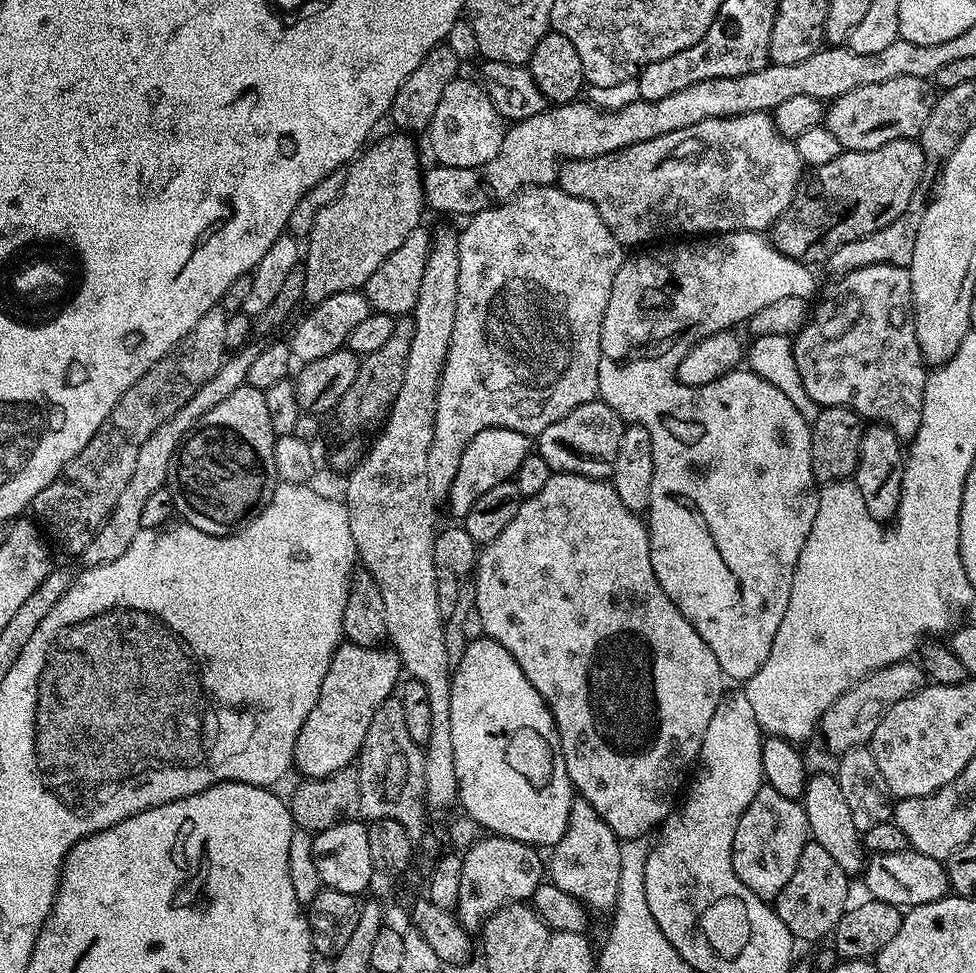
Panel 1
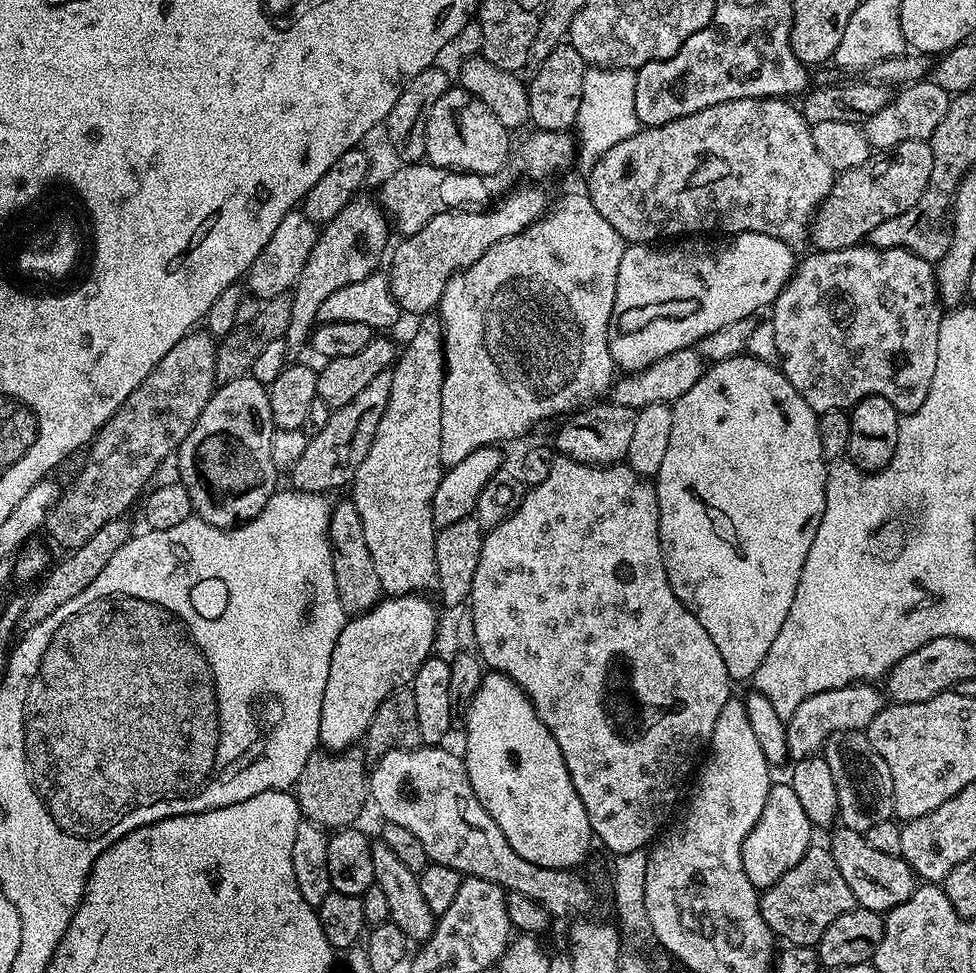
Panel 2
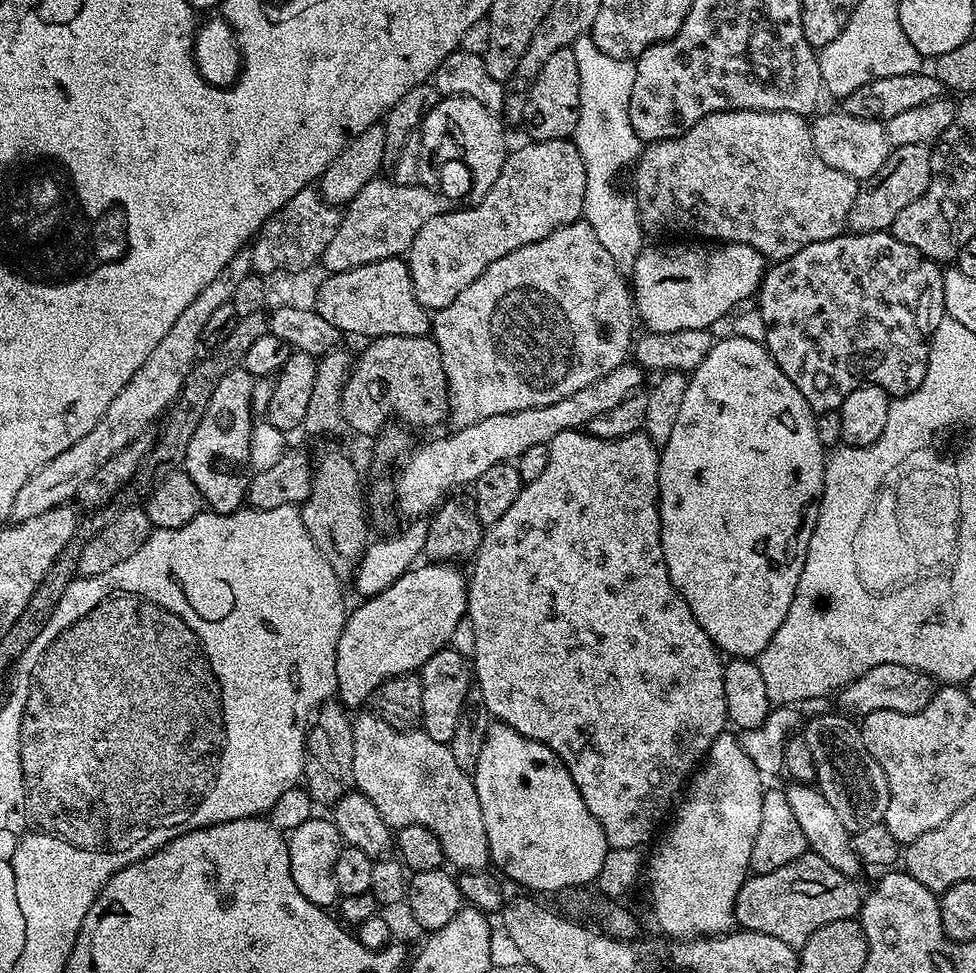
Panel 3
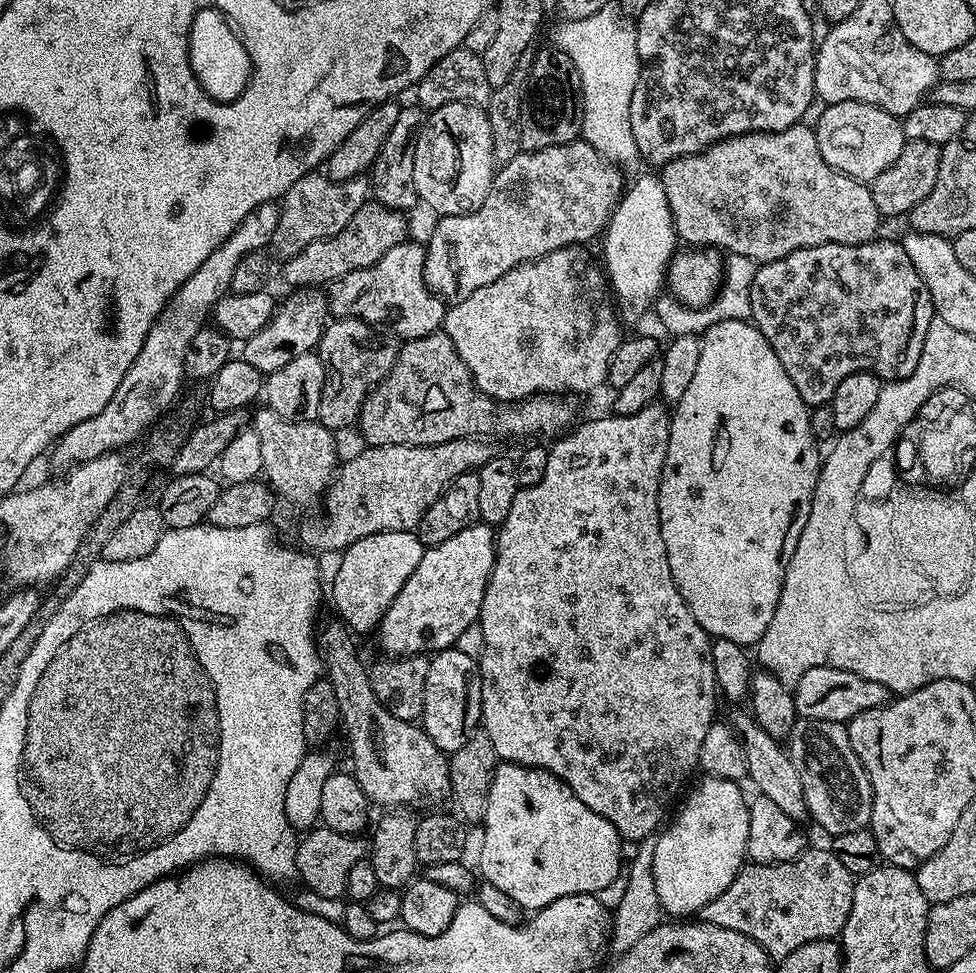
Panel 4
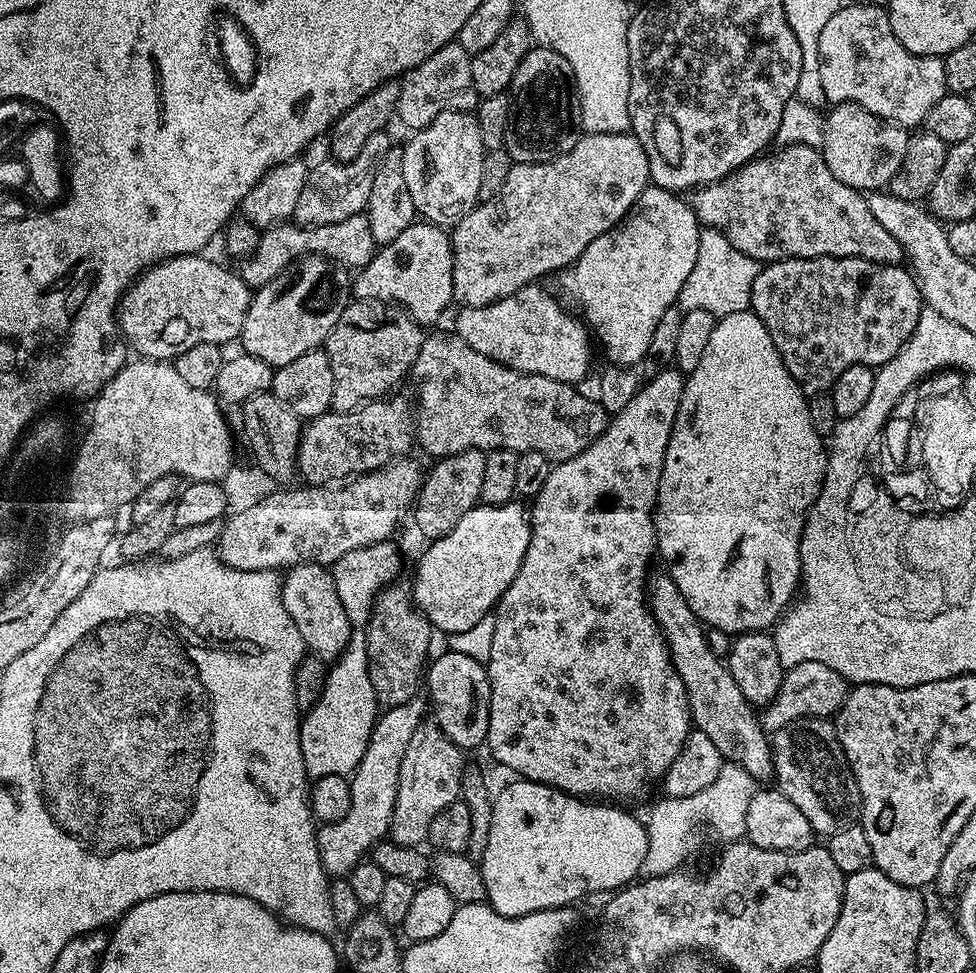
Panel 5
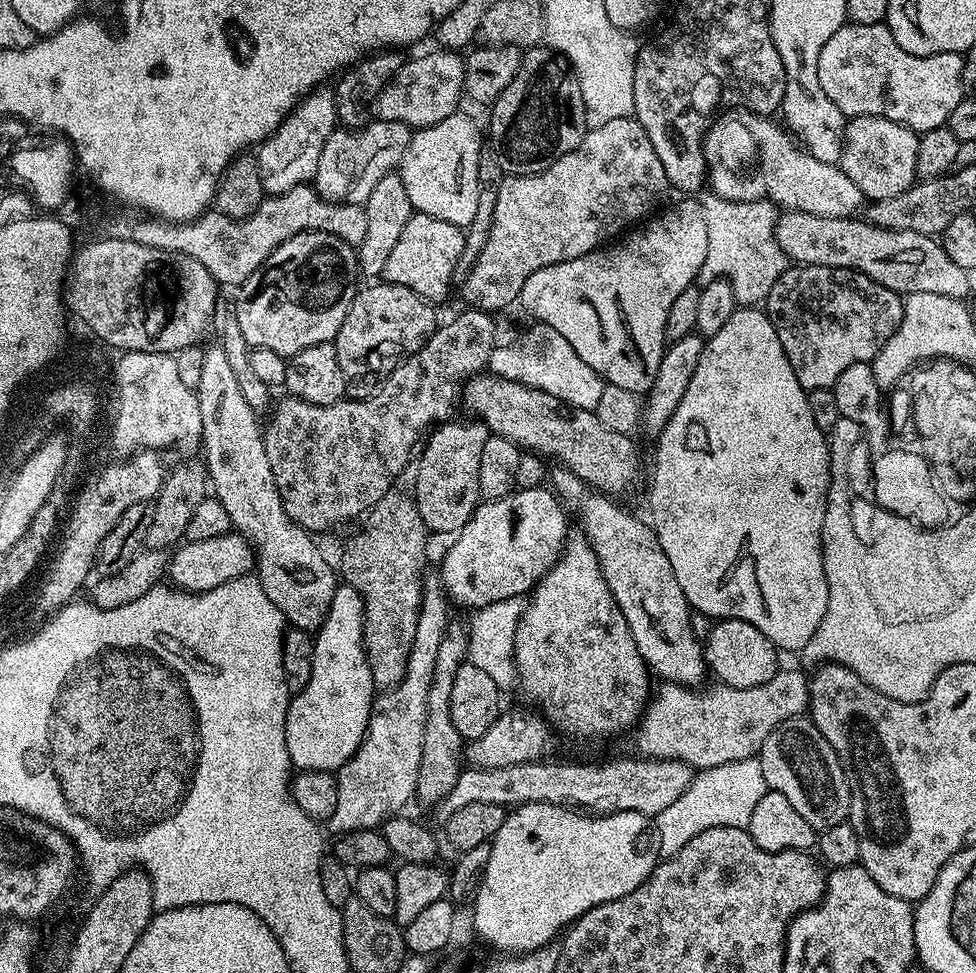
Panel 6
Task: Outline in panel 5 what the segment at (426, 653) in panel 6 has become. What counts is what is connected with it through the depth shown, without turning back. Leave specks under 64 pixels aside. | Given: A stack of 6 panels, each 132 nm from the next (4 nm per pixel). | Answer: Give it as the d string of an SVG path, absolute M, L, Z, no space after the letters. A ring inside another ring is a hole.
M420 694L400 706L379 713L376 725L370 734L366 754L362 754L362 762L350 776L352 786L350 811L347 812L346 818L338 822L320 824L316 833L318 854L329 877L347 877L348 873L354 870L354 866L365 859L372 848L388 836L388 827L394 814L394 798L398 794L402 754L406 746L410 746L410 738L414 730L418 730L425 716L426 700Z

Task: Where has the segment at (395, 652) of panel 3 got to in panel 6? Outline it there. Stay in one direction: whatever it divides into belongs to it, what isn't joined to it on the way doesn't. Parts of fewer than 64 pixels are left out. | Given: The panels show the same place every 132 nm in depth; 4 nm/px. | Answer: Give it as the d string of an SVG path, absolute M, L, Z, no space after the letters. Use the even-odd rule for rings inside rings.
M547 487L521 488L497 500L486 500L474 510L470 522L455 533L452 545L440 564L438 575L453 605L475 610L502 598L527 597L541 578L556 564L568 536L566 509Z

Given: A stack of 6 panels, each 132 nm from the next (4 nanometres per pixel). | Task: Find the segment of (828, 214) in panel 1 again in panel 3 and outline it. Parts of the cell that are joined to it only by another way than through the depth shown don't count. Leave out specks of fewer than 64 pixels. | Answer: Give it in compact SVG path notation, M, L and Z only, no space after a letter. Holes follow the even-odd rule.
M927 144L892 148L886 162L869 180L859 185L854 206L848 215L847 227L853 233L882 232L891 229L894 218L921 196L932 183L932 149Z

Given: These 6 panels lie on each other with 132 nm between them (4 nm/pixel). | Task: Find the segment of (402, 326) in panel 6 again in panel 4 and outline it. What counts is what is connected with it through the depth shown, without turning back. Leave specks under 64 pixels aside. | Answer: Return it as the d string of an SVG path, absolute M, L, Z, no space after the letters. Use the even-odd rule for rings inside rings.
M336 318L320 335L318 355L324 360L322 403L318 405L318 423L333 430L348 428L360 419L360 411L373 388L390 374L401 341L383 327L364 320Z

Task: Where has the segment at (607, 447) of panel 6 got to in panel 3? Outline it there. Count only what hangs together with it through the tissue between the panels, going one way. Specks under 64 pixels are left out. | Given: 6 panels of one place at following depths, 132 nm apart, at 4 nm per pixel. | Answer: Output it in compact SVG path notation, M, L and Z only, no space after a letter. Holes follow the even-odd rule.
M431 335L427 336L378 336L367 341L361 356L355 357L352 373L342 390L342 418L347 427L369 438L389 427L392 415L404 416L403 423L412 428L436 428L449 419L448 379L442 370L442 354Z

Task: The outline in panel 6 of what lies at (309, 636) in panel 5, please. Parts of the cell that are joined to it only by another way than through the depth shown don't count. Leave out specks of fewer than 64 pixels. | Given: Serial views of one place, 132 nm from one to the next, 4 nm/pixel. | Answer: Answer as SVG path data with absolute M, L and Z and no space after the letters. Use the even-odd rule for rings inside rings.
M213 342L207 345L202 354L202 378L194 390L198 398L198 406L202 410L202 463L208 470L211 491L217 500L226 506L230 513L233 529L246 537L254 549L254 572L258 577L262 590L266 590L266 598L282 610L285 621L293 628L315 630L326 618L330 610L330 602L334 598L334 590L338 586L338 572L328 565L324 552L315 544L313 533L298 526L286 514L282 498L278 494L278 486L274 482L274 474L270 470L270 462L266 459L264 445L264 429L259 420L257 409L246 402L246 397L238 386L234 369L226 358L224 345Z

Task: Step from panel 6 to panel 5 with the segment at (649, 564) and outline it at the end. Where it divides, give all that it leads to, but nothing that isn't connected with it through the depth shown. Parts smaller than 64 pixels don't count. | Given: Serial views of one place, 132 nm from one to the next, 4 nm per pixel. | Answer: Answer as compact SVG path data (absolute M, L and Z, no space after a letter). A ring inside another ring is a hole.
M666 574L655 576L647 585L646 599L652 609L652 617L664 635L674 670L678 670L678 678L682 678L682 686L686 686L693 725L704 732L714 746L718 746L721 757L727 763L739 764L757 782L771 781L774 776L772 742L769 733L762 727L757 709L742 698L742 690L738 690L727 663L710 650L705 625L700 623L694 610L686 606L686 598L678 594L678 586L674 586Z

